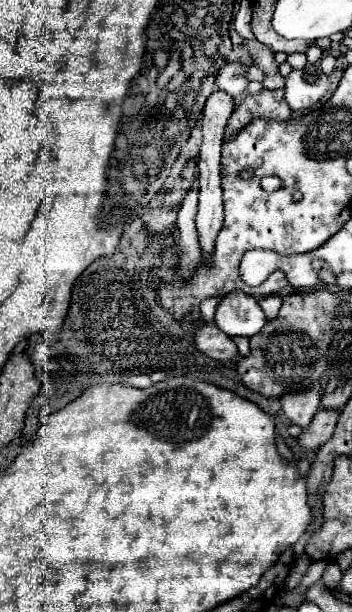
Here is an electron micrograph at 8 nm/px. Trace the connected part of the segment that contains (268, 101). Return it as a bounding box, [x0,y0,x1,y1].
[225,88,291,140]

